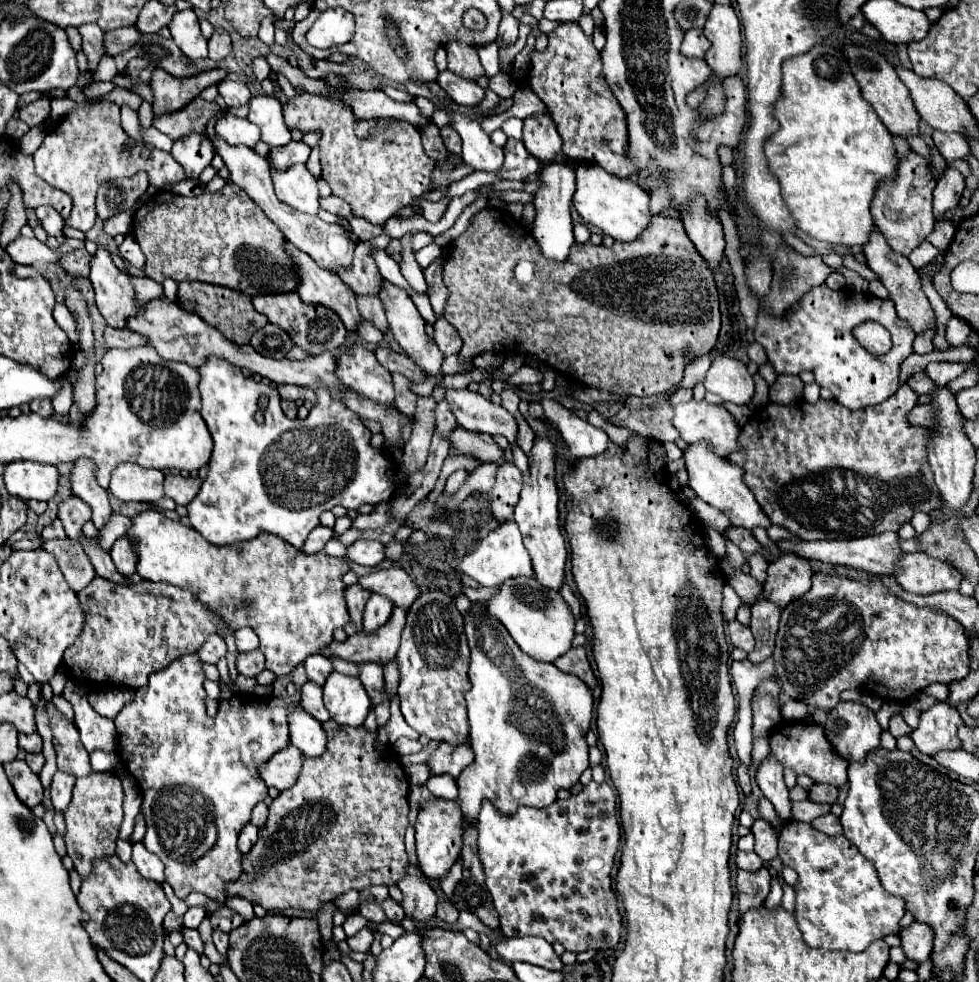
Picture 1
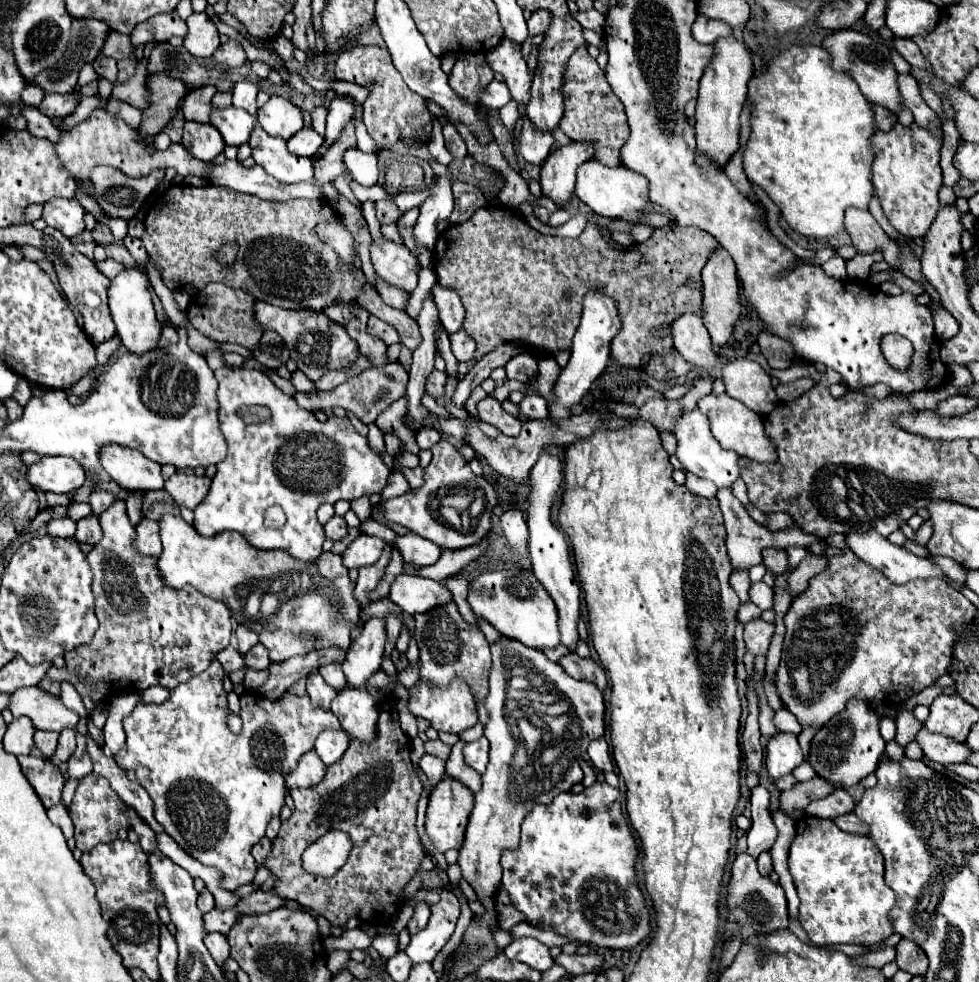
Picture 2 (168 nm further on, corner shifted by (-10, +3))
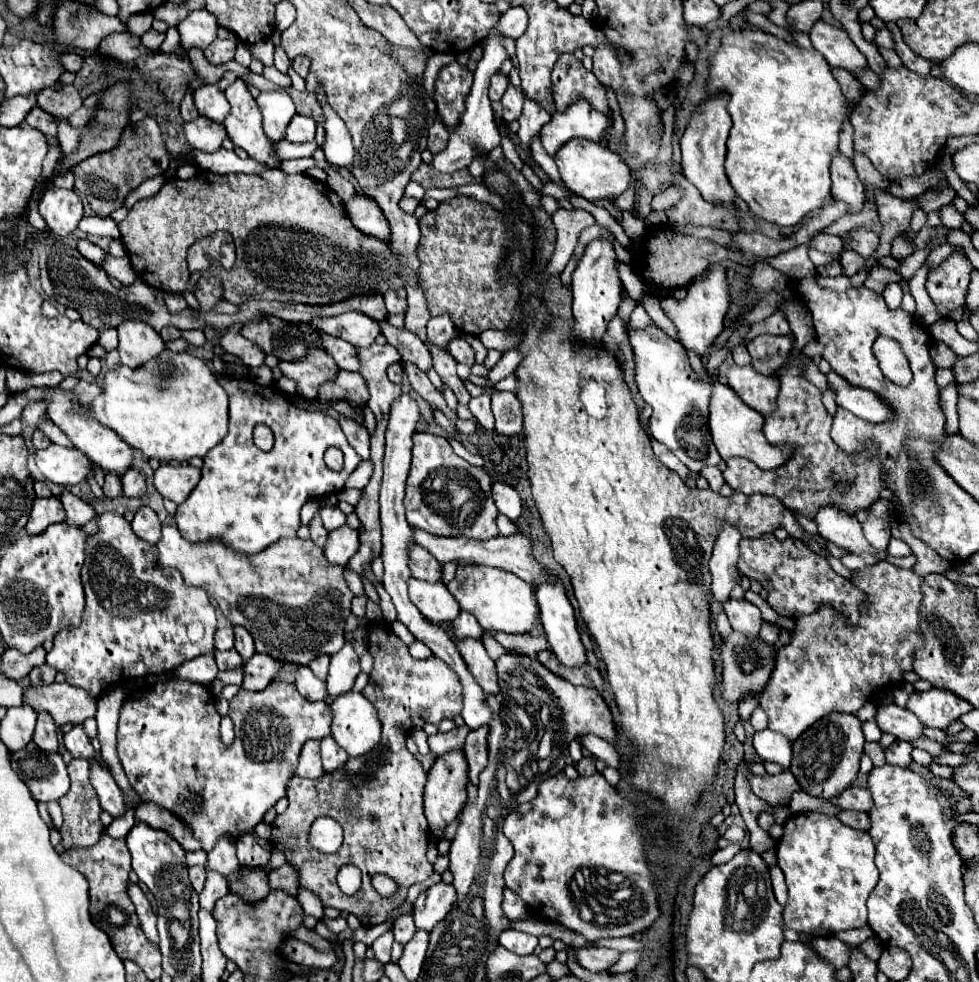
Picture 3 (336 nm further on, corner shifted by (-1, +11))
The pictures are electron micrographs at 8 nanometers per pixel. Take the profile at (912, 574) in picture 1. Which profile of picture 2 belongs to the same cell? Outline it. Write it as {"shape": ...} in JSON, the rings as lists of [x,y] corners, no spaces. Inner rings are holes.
{"shape":[[[870,530],[870,532],[848,532],[844,534],[844,540],[846,540],[846,546],[862,560],[866,562],[868,566],[872,566],[874,570],[882,572],[890,582],[894,584],[906,584],[908,580],[916,580],[916,578],[944,578],[944,572],[934,564],[930,562],[928,558],[920,558],[920,556],[914,556],[912,552],[908,552],[906,548],[902,546],[894,546],[890,544],[884,536],[880,536],[878,532]]]}

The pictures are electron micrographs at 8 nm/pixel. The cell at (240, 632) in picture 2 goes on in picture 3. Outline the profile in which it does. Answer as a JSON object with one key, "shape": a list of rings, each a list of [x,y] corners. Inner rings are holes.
{"shape":[[[233,626],[229,628],[223,628],[223,630],[217,630],[215,634],[215,648],[217,650],[229,650],[235,642],[235,632],[233,632]]]}

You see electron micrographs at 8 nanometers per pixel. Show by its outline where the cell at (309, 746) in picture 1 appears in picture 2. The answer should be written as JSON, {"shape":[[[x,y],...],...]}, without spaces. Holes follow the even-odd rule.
{"shape":[[[344,730],[338,732],[322,732],[316,740],[314,750],[318,752],[318,756],[322,758],[322,762],[326,766],[336,764],[336,760],[340,760],[348,748],[348,734]]]}

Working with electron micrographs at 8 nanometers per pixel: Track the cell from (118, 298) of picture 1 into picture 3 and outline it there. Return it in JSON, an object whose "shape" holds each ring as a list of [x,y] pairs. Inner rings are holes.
{"shape":[[[125,320],[117,326],[117,332],[121,364],[129,368],[141,366],[165,348],[165,342],[159,342],[159,334],[143,320]]]}

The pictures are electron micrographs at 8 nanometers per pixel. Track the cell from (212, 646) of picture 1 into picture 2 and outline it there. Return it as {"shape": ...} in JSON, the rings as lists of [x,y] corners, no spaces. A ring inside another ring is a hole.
{"shape":[[[228,646],[224,652],[220,652],[218,656],[218,662],[222,664],[222,668],[226,672],[234,672],[234,670],[242,670],[246,664],[244,664],[244,658],[238,650],[234,650],[232,646]]]}

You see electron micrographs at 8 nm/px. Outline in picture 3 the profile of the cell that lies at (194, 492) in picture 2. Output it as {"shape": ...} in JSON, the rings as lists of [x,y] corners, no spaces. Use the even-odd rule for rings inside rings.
{"shape":[[[161,464],[155,470],[155,488],[157,488],[157,492],[163,498],[173,500],[175,504],[181,504],[199,480],[201,480],[201,470],[197,470],[193,466]]]}

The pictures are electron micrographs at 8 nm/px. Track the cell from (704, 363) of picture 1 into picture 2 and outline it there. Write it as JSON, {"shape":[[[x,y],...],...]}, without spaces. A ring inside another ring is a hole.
{"shape":[[[718,248],[702,272],[702,322],[710,332],[712,344],[723,346],[728,342],[732,328],[740,316],[740,296],[738,296],[738,276],[732,256],[724,248]]]}

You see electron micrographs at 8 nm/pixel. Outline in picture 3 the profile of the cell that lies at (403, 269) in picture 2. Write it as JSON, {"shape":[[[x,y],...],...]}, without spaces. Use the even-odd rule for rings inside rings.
{"shape":[[[357,196],[353,202],[349,202],[345,206],[347,206],[347,214],[349,214],[353,226],[359,228],[359,232],[389,244],[391,228],[387,224],[387,218],[383,216],[383,212],[379,212],[379,206],[373,200]]]}

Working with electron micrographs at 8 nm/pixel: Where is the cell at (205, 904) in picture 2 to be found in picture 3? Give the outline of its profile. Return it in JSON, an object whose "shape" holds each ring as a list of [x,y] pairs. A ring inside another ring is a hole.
{"shape":[[[193,866],[189,870],[189,880],[191,880],[191,886],[195,888],[195,892],[199,894],[203,890],[203,884],[205,884],[205,866]]]}

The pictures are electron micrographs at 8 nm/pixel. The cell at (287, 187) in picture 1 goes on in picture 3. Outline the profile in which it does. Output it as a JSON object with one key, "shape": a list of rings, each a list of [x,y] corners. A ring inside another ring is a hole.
{"shape":[[[235,80],[225,90],[225,96],[231,104],[231,114],[225,120],[231,142],[243,148],[255,162],[267,168],[279,168],[283,160],[275,154],[275,142],[263,132],[261,112],[255,104],[255,98],[249,94],[245,80]]]}

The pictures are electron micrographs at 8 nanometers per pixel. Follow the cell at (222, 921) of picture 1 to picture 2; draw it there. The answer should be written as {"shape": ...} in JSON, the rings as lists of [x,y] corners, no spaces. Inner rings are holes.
{"shape":[[[272,888],[270,890],[256,890],[250,896],[242,898],[236,906],[238,914],[262,914],[262,912],[272,912],[280,906],[284,906],[286,898],[278,896]]]}

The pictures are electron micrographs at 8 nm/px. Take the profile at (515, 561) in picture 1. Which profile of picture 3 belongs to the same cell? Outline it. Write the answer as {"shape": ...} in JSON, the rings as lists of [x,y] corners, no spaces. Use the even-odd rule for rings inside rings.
{"shape":[[[505,482],[493,484],[493,500],[497,504],[497,510],[505,514],[507,518],[517,520],[521,516],[521,498],[515,488],[511,488]]]}

